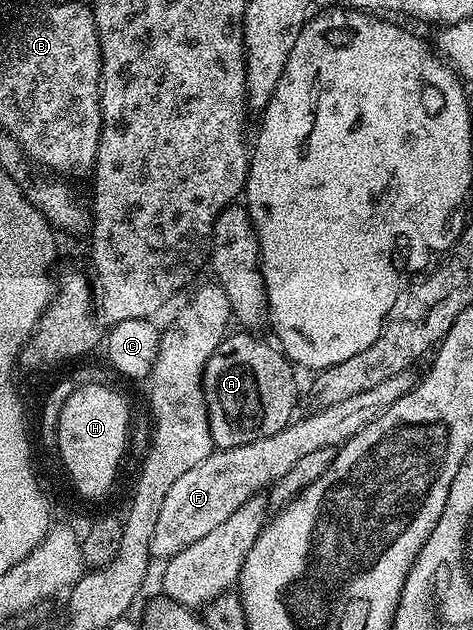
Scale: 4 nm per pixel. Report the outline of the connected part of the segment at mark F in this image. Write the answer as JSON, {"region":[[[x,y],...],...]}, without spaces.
{"region":[[[408,370],[401,374],[393,374],[393,378],[385,378],[385,382],[373,386],[373,390],[361,390],[361,394],[353,394],[353,398],[345,398],[345,402],[333,402],[333,406],[319,408],[312,416],[307,416],[304,420],[296,419],[269,438],[254,440],[245,446],[212,451],[211,456],[205,458],[205,462],[197,462],[197,466],[193,466],[193,470],[181,474],[181,478],[177,478],[177,482],[173,482],[173,486],[169,486],[169,494],[165,494],[165,503],[161,505],[161,510],[157,514],[157,526],[153,529],[152,557],[159,562],[166,561],[168,558],[176,556],[181,550],[185,550],[185,546],[193,546],[193,542],[197,542],[197,538],[205,538],[205,534],[209,534],[209,530],[221,526],[221,522],[225,522],[225,518],[229,518],[229,514],[233,514],[233,510],[241,507],[249,497],[260,495],[276,480],[289,474],[289,470],[293,470],[294,464],[301,462],[301,458],[305,458],[305,454],[322,448],[338,449],[346,444],[349,438],[353,438],[358,432],[365,430],[365,426],[369,426],[369,422],[373,422],[385,410],[389,410],[389,406],[393,406],[393,402],[397,402],[397,398],[409,394],[409,390],[414,388],[417,383],[417,376],[414,376],[413,373],[414,371]]]}

